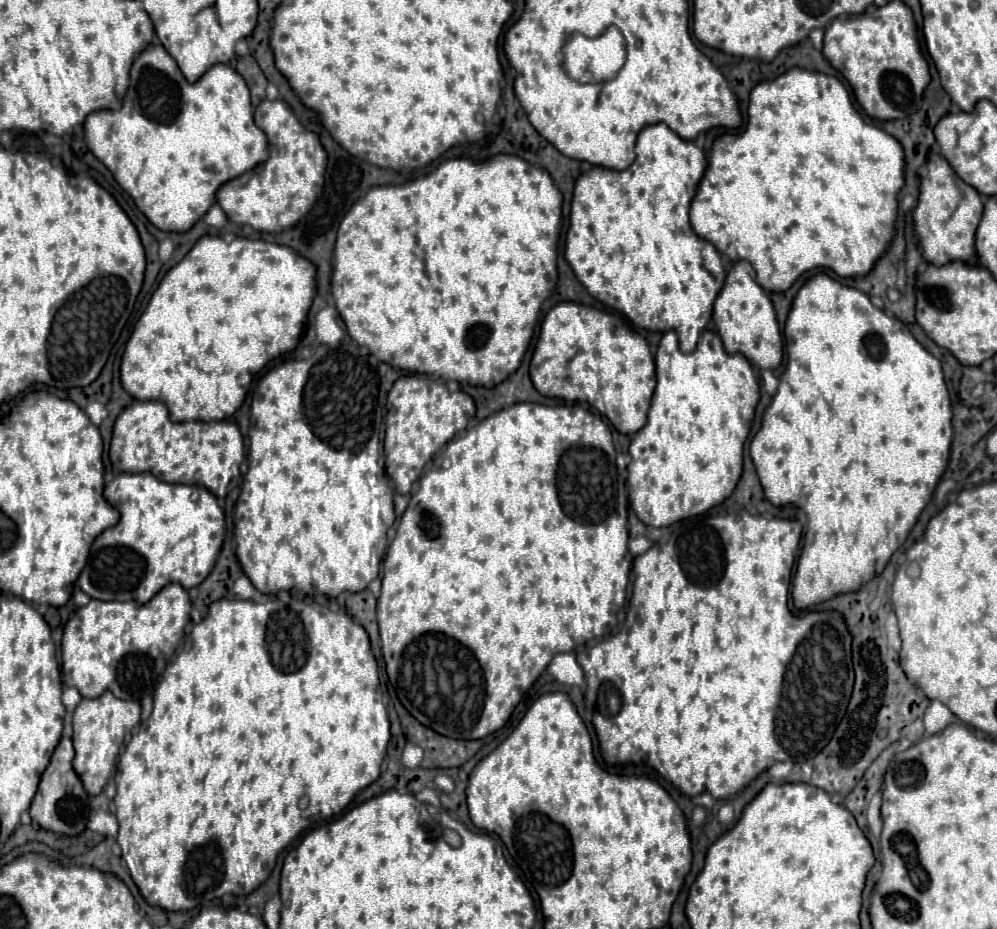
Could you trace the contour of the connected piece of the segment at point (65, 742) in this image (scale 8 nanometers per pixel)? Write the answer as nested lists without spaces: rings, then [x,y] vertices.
[[[63,737],[61,743],[57,745],[49,767],[45,769],[41,783],[39,783],[39,791],[29,807],[29,815],[33,819],[33,823],[37,823],[41,829],[57,833],[57,835],[67,835],[67,837],[77,837],[87,829],[89,823],[89,815],[91,815],[91,805],[89,805],[89,795],[85,793],[81,779],[77,777],[75,769],[73,769],[73,745],[71,739]]]

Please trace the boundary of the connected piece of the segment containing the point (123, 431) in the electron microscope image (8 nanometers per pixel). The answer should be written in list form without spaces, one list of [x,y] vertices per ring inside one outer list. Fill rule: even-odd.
[[[139,401],[117,417],[109,457],[125,473],[149,471],[169,483],[199,483],[223,499],[241,483],[239,467],[245,459],[245,443],[239,427],[231,421],[173,423],[165,403]]]

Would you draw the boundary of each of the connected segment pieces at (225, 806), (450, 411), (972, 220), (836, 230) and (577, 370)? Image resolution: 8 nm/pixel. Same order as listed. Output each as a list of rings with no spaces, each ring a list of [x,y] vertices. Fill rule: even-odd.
[[[287,591],[277,593],[277,597],[265,603],[221,599],[209,607],[209,615],[199,625],[195,625],[191,633],[195,635],[189,635],[183,641],[183,649],[165,669],[163,681],[155,693],[153,713],[145,723],[141,723],[139,731],[127,743],[123,755],[119,757],[115,773],[117,795],[113,801],[117,807],[117,843],[121,845],[121,857],[125,859],[143,899],[149,905],[161,907],[165,911],[189,911],[197,905],[203,905],[205,899],[207,903],[211,903],[213,899],[221,899],[225,893],[253,893],[269,879],[279,853],[287,845],[291,845],[301,831],[311,827],[313,817],[319,819],[321,813],[321,819],[327,819],[341,813],[359,793],[359,789],[365,789],[373,781],[377,781],[391,737],[387,708],[380,689],[377,661],[371,653],[369,637],[365,629],[357,625],[343,609],[333,613],[317,603],[305,605],[301,597]],[[301,799],[307,799],[307,807],[299,805]]]
[[[399,377],[389,391],[385,417],[385,471],[393,479],[397,493],[411,493],[413,483],[423,475],[425,465],[437,449],[451,441],[459,431],[465,431],[469,419],[475,417],[473,399],[459,391],[451,393],[445,383],[429,377]]]
[[[929,155],[927,175],[921,179],[919,203],[913,211],[915,231],[921,239],[925,259],[937,267],[953,261],[971,261],[975,257],[975,231],[981,217],[981,195],[971,185],[961,181],[941,155]]]
[[[793,67],[751,91],[749,123],[743,133],[723,135],[713,143],[711,163],[693,197],[689,217],[701,239],[713,243],[731,261],[749,261],[763,289],[783,293],[799,275],[815,267],[833,269],[839,277],[867,275],[895,237],[897,195],[903,185],[901,143],[861,119],[837,77]]]
[[[559,303],[545,315],[531,359],[531,381],[541,395],[591,403],[623,435],[635,435],[645,425],[657,383],[647,341],[623,317],[577,303]]]

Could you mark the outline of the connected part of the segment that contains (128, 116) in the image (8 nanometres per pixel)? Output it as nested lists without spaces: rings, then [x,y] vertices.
[[[159,43],[137,55],[131,85],[119,111],[95,111],[85,121],[85,141],[91,153],[113,173],[133,197],[139,211],[161,231],[189,231],[215,203],[217,189],[269,157],[265,133],[253,121],[249,89],[231,65],[211,67],[197,83],[189,83],[177,63]]]

